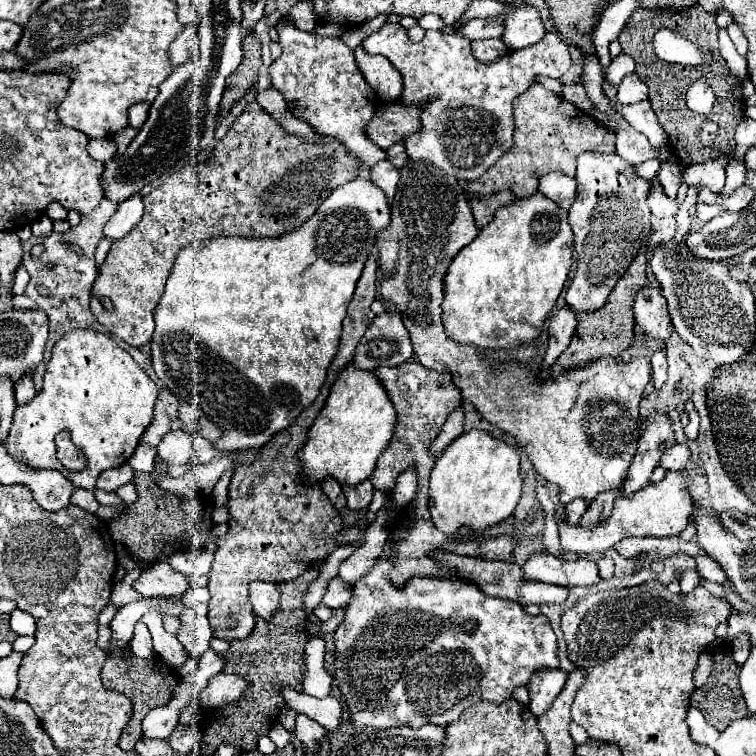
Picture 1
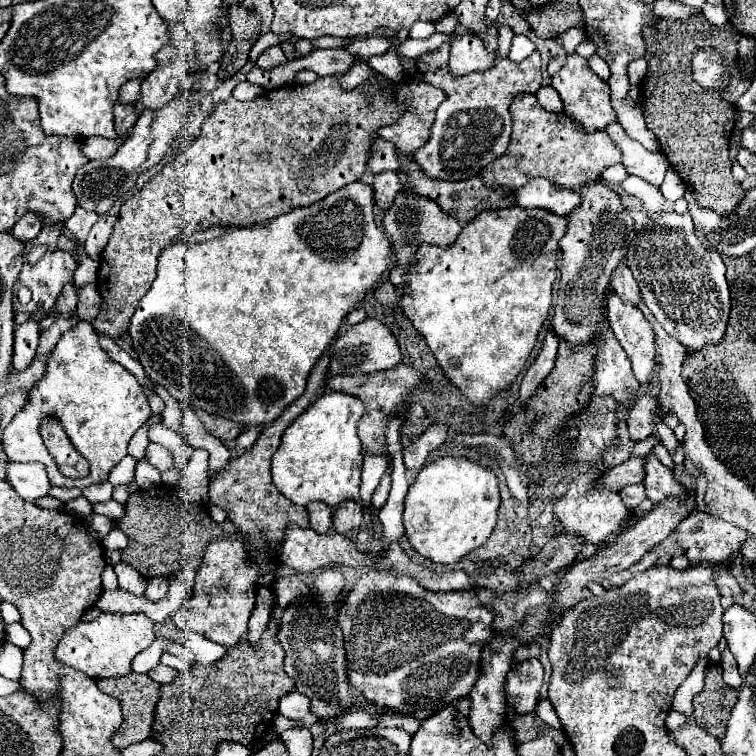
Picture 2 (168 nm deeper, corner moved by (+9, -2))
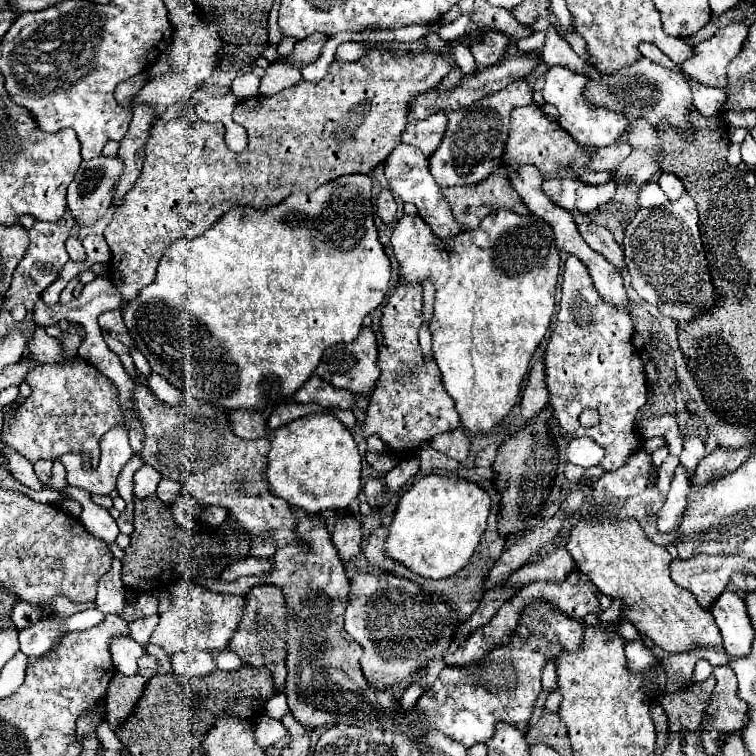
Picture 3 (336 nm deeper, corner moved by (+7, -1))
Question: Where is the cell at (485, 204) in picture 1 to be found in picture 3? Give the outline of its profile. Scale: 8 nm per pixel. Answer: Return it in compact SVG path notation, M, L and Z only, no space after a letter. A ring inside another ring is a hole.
M493 174L491 178L461 188L441 188L443 196L449 200L451 210L461 224L461 230L473 230L481 220L495 210L511 210L515 214L527 216L529 210L513 190L505 176Z

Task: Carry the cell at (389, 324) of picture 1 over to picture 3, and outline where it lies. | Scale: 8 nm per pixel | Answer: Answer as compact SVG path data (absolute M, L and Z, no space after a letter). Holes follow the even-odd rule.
M363 328L357 336L355 342L349 344L337 344L337 346L329 346L323 356L321 362L315 370L317 376L321 376L325 382L329 382L335 388L343 388L349 390L353 394L367 394L375 388L375 382L379 378L379 364L377 364L377 338L373 334L371 328Z

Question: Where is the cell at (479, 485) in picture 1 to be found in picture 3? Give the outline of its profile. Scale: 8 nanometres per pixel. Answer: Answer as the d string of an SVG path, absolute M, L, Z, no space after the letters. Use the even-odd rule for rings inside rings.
M447 476L419 478L399 498L385 540L385 556L401 562L417 576L431 580L449 578L467 566L485 532L489 508L489 494L469 480Z

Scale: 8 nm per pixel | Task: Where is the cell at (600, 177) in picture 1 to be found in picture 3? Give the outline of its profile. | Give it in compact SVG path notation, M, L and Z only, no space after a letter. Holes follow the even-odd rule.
M569 256L563 272L557 324L545 348L547 406L553 408L553 416L565 440L589 436L605 450L605 458L599 462L605 472L621 468L633 454L633 448L637 448L639 434L635 432L635 416L647 404L643 360L631 342L631 334L631 314L605 302L595 290L583 262ZM587 408L601 414L601 424L591 428L579 424L579 414Z

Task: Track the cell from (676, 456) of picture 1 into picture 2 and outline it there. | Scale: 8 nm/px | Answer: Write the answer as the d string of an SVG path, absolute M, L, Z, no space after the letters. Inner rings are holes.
M631 457L625 463L615 465L607 475L605 475L605 487L619 491L625 485L631 483L641 483L643 481L643 457Z

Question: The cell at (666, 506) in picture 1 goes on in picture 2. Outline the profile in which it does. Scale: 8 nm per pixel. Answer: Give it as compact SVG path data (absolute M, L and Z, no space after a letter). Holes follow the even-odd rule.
M694 511L679 521L673 537L689 561L727 563L729 555L739 551L745 531L723 519Z

